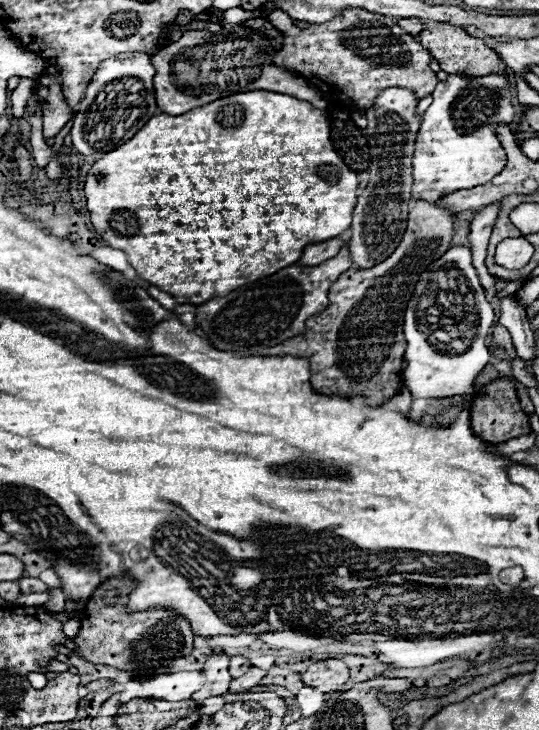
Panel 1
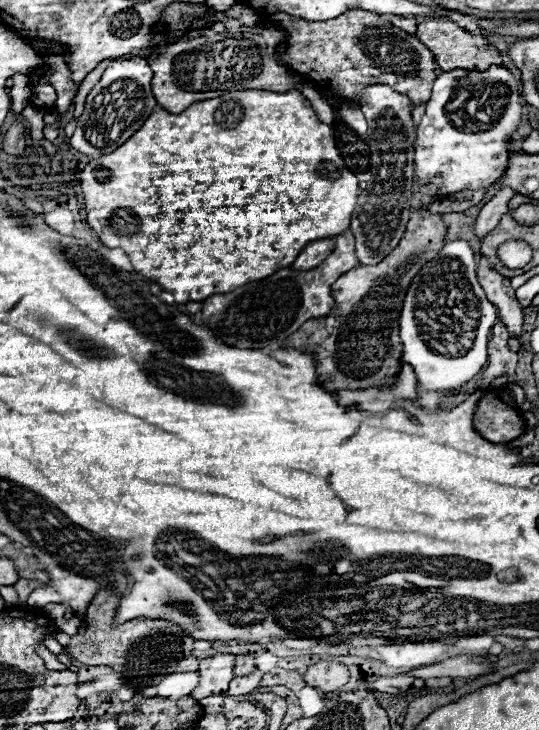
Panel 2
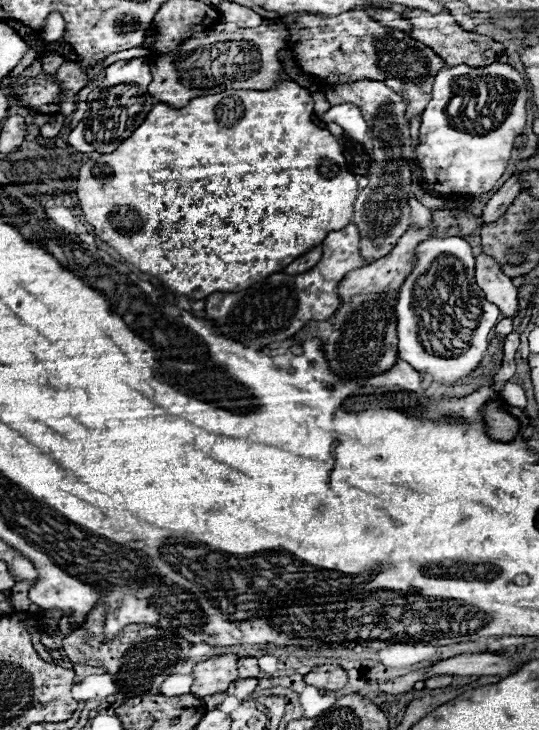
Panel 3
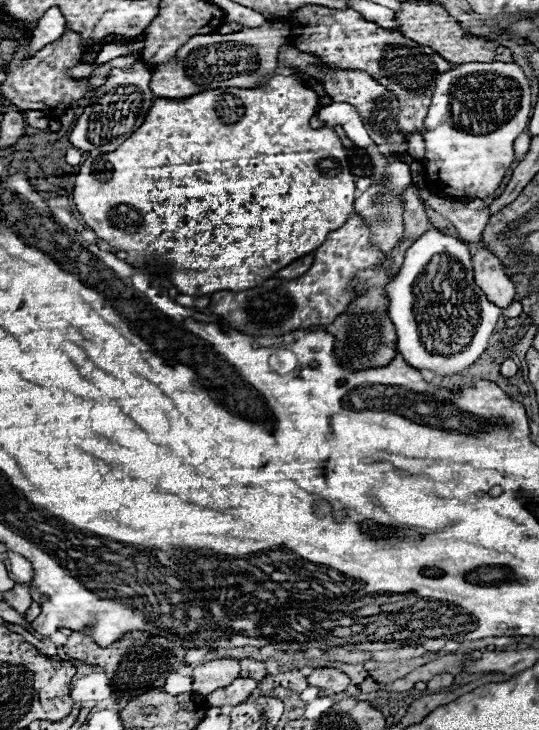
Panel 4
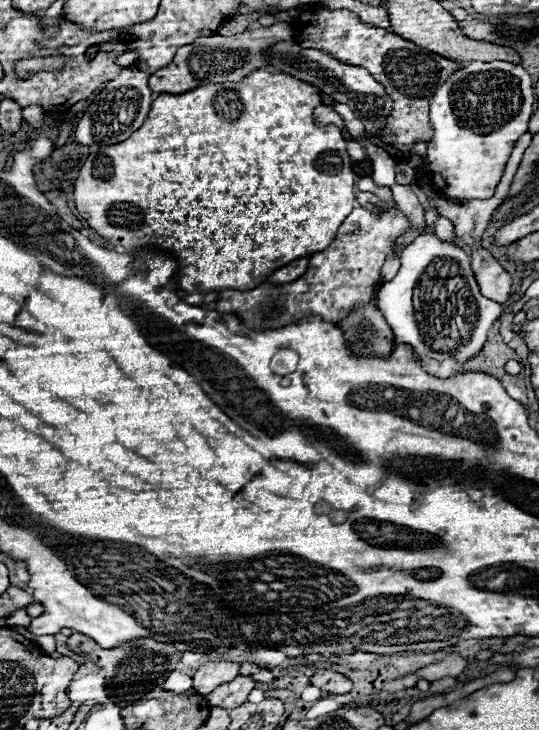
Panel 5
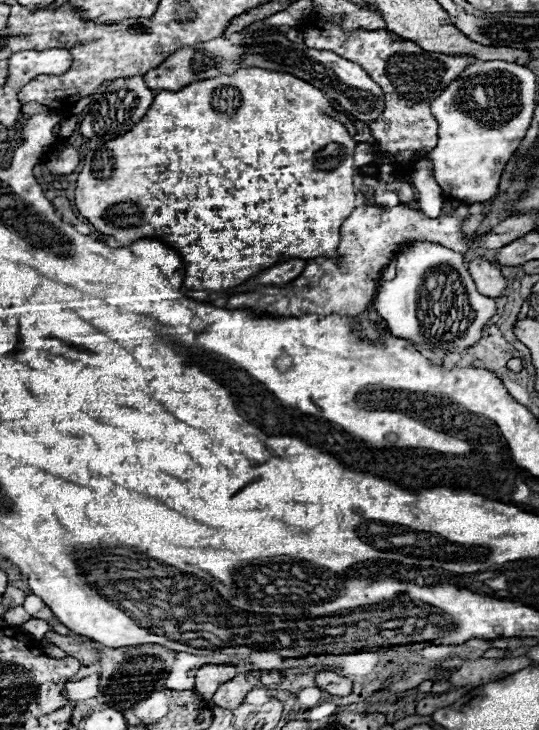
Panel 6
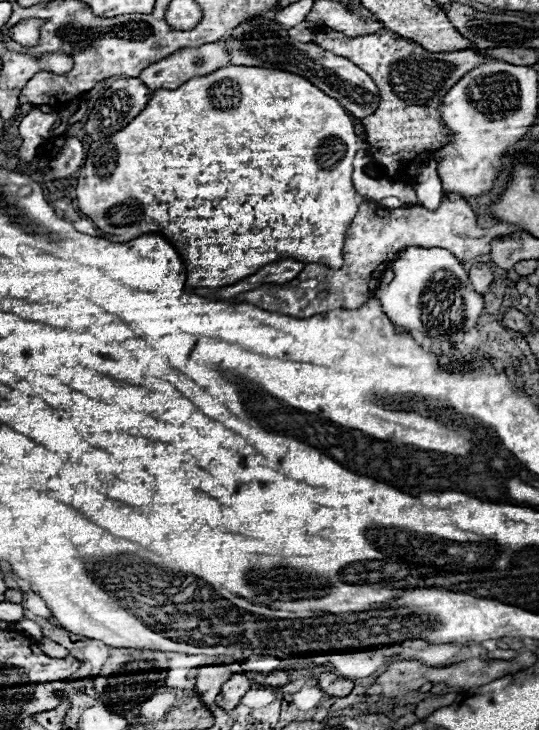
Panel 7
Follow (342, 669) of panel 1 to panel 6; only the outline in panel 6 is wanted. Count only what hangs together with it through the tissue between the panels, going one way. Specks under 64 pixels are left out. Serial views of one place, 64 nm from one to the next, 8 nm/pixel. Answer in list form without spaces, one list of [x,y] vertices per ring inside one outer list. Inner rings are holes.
[[[318,672],[316,686],[334,696],[346,696],[352,690],[352,680],[340,676],[340,674],[334,674],[334,672]]]

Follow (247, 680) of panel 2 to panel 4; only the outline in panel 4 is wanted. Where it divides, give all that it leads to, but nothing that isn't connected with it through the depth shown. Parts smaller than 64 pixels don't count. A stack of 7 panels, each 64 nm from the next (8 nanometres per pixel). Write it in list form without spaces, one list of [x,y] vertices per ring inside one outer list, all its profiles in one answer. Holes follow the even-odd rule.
[[[236,678],[228,688],[220,688],[206,696],[210,706],[224,706],[224,704],[242,704],[254,692],[258,682],[254,678]]]

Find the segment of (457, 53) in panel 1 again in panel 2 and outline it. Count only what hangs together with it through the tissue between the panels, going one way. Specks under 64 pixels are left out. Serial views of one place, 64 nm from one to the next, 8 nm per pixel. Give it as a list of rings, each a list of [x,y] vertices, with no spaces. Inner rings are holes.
[[[430,18],[426,22],[420,22],[414,36],[420,42],[424,42],[424,46],[428,46],[432,50],[436,62],[444,70],[456,70],[456,68],[462,68],[462,70],[466,70],[466,68],[468,70],[488,70],[488,66],[502,66],[500,52],[484,36],[474,36],[474,34],[466,32],[464,28],[456,26],[448,18]]]

